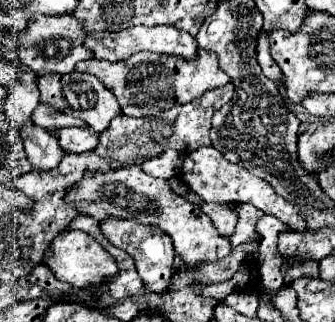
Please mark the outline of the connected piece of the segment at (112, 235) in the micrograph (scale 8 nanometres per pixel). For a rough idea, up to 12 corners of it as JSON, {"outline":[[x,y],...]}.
{"outline":[[101,219],[111,245],[135,259],[145,287],[163,293],[173,273],[171,237],[153,225]]}

